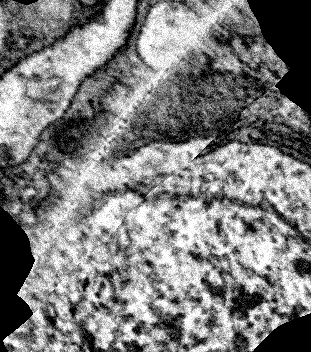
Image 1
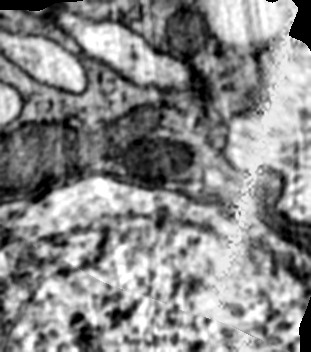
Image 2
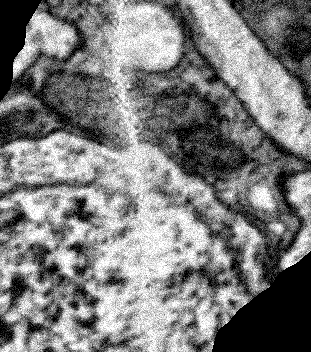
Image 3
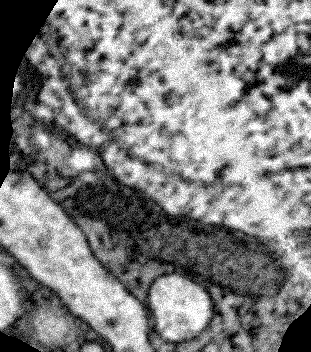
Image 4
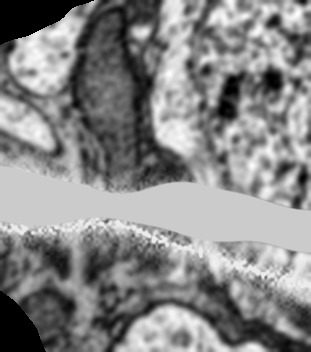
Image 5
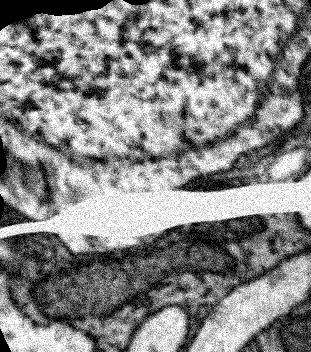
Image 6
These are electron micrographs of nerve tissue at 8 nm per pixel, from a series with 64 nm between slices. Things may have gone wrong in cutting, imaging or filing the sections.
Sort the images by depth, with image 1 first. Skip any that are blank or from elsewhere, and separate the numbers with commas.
1, 4, 3, 6, 2, 5

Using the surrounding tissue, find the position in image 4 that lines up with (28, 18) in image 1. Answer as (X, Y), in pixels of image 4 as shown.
(36, 314)

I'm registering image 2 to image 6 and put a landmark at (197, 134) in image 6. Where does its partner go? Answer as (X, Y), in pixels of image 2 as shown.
(168, 226)

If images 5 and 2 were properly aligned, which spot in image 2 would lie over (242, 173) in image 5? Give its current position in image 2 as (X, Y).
(160, 240)

